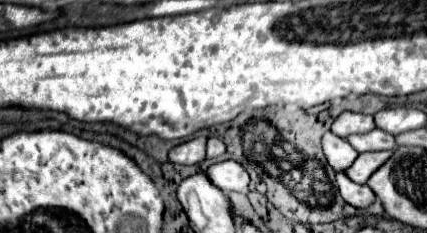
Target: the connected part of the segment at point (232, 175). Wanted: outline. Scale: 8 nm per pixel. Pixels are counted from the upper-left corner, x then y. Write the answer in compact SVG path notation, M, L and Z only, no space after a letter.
M221 161L221 163L209 165L209 169L205 173L223 191L247 193L247 189L249 189L249 181L251 181L249 173L237 161Z

